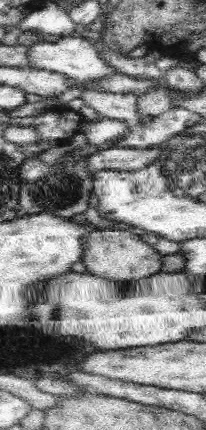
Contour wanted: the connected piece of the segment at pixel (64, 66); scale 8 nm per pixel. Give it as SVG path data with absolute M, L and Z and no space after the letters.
M81 34L60 37L56 42L40 41L25 48L25 60L30 69L47 70L62 73L66 78L82 82L97 79L102 75L113 73L114 70L97 55L93 49L91 38Z

